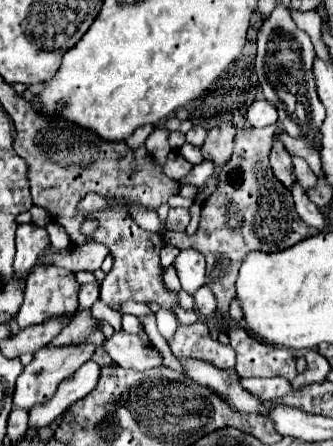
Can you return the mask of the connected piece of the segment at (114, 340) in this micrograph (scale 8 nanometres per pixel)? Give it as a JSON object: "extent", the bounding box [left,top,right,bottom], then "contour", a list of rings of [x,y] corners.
{"extent":[104,331,162,371],"contour":[[[118,331],[110,339],[104,341],[106,353],[112,361],[124,369],[146,371],[154,367],[162,367],[162,355],[150,343],[144,343],[140,337]]]}

